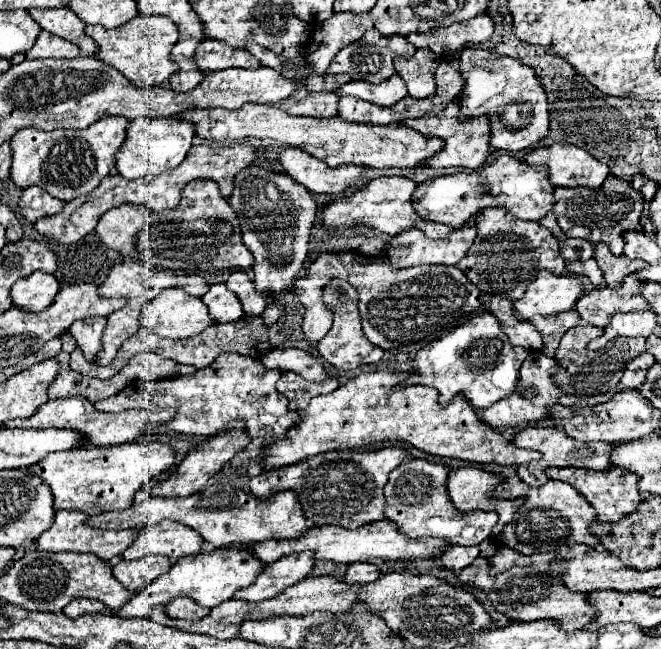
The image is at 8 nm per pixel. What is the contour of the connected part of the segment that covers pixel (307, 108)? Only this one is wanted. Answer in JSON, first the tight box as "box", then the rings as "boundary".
{"box":[287,92,337,118],"boundary":[[[313,92],[293,102],[287,112],[293,116],[313,116],[313,118],[329,118],[337,116],[337,94],[333,92]]]}

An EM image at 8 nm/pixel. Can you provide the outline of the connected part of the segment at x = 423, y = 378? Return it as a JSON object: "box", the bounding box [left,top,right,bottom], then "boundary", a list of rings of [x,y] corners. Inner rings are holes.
{"box":[403,312,527,408],"boundary":[[[483,312],[451,330],[447,336],[429,342],[413,358],[415,374],[403,384],[423,384],[439,390],[439,402],[447,404],[455,394],[463,392],[475,408],[487,408],[497,400],[513,394],[519,368],[527,358],[527,350],[509,344],[497,316]]]}

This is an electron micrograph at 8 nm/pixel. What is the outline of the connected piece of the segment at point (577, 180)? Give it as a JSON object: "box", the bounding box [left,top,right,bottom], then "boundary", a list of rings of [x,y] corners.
{"box":[525,144,609,188],"boundary":[[[553,144],[547,148],[535,148],[525,156],[527,164],[547,166],[553,186],[587,186],[599,188],[609,176],[609,166],[595,160],[583,148],[573,144]]]}

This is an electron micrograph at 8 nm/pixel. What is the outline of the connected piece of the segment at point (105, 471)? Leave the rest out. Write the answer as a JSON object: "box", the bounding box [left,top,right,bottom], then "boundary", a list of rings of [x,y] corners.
{"box":[33,442,177,514],"boundary":[[[133,442],[117,446],[73,448],[69,452],[53,452],[41,464],[35,464],[33,474],[41,476],[51,486],[57,510],[79,510],[97,514],[103,510],[125,510],[133,504],[133,494],[153,476],[169,470],[177,460],[175,450],[165,442]]]}

